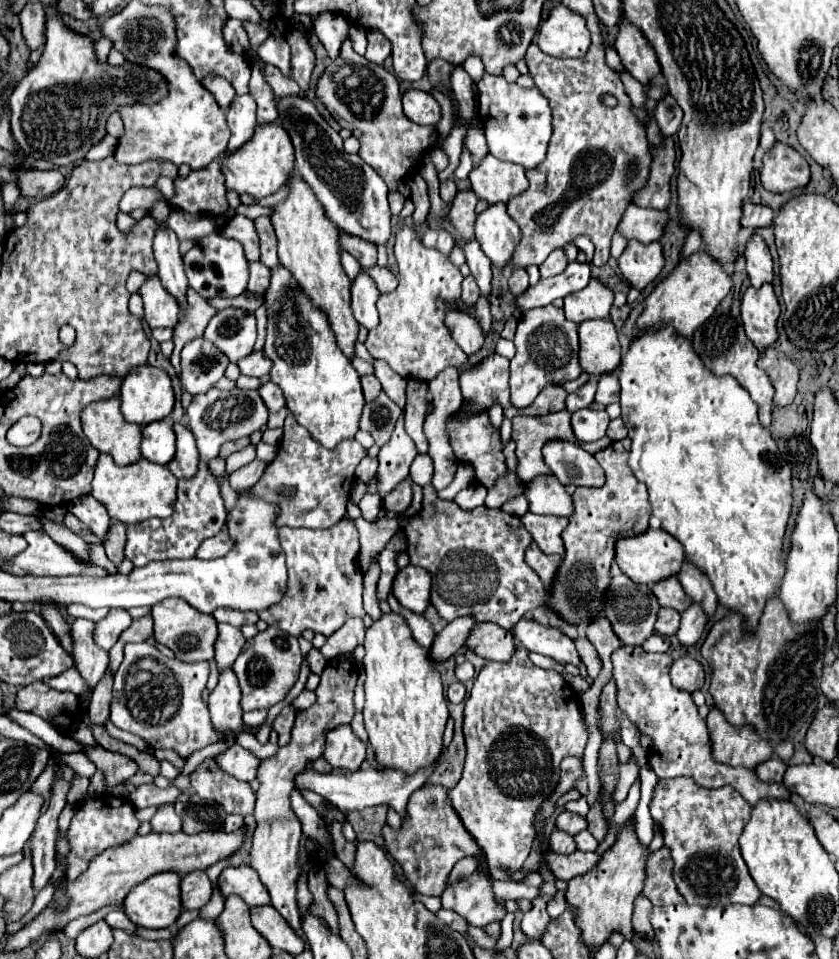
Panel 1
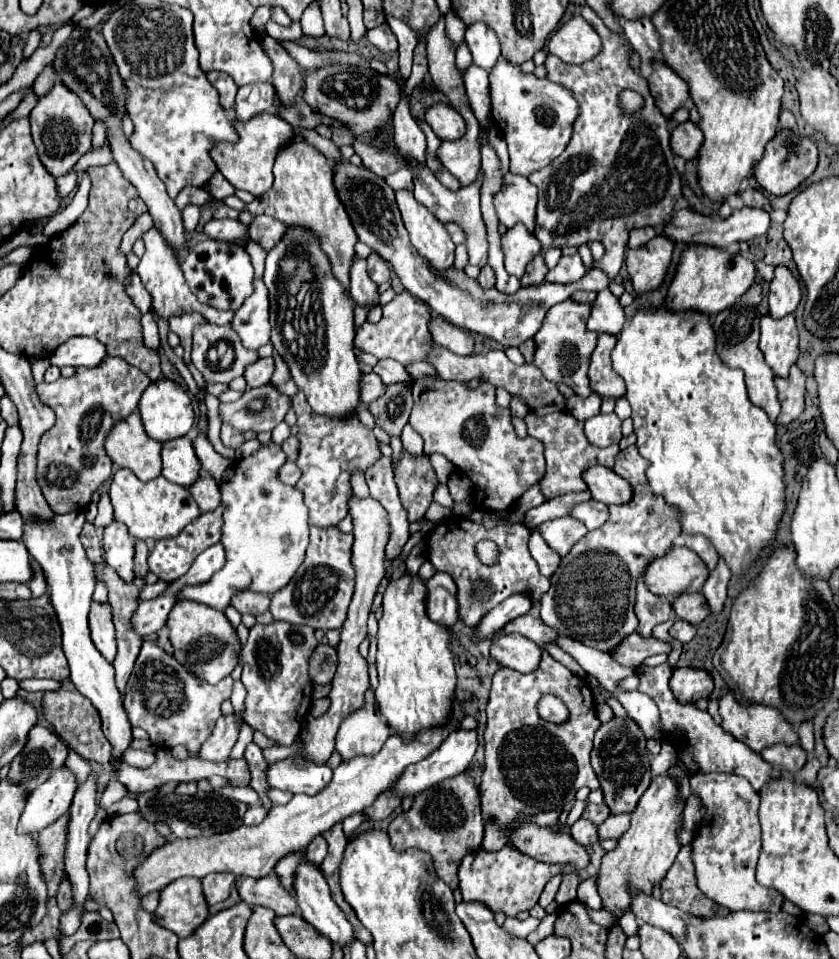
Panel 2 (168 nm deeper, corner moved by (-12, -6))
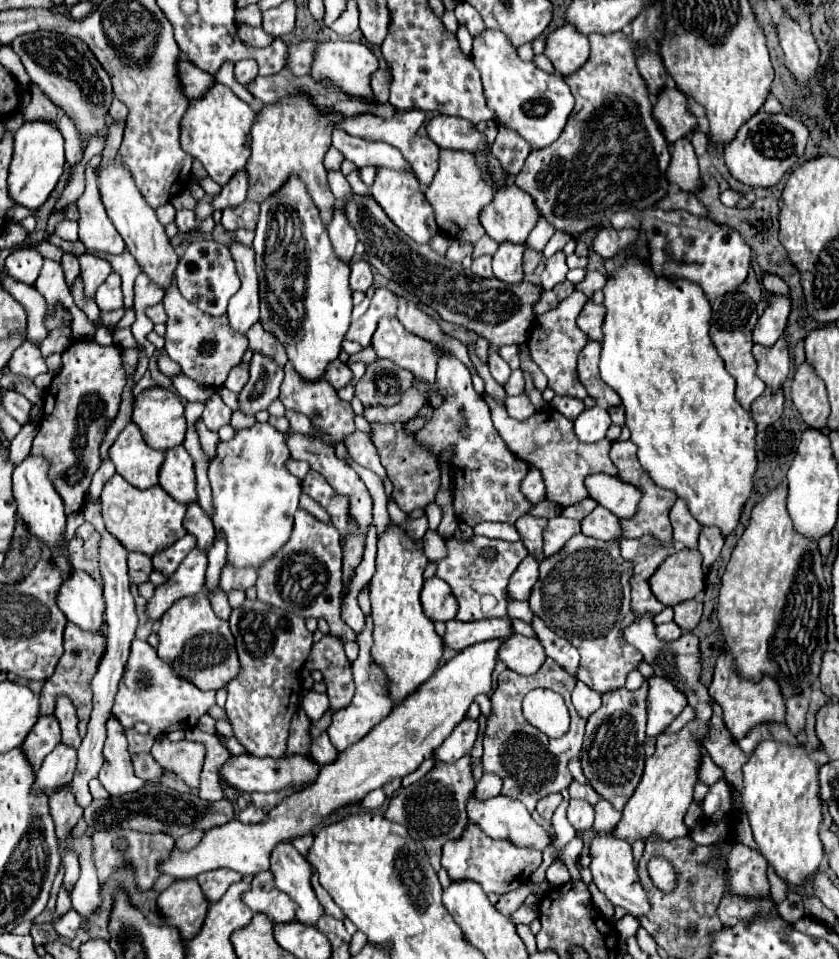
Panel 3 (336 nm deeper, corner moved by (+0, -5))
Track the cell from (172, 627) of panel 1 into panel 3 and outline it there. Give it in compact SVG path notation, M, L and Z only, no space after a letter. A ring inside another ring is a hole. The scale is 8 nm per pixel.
M204 592L176 600L170 610L160 618L160 646L158 656L172 666L172 670L192 682L200 690L220 690L224 688L240 670L240 660L234 646L234 636L228 622L218 618Z

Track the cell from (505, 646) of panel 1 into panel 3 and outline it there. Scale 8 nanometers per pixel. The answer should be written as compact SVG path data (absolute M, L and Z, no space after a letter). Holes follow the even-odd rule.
M512 634L500 648L500 660L518 674L534 674L544 664L546 652L538 638Z

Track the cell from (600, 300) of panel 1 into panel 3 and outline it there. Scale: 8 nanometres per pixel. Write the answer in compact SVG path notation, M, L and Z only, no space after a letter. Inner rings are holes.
M586 302L584 310L578 316L578 326L584 330L584 334L590 340L602 342L602 332L600 332L600 324L604 320L604 306L596 306L594 302Z

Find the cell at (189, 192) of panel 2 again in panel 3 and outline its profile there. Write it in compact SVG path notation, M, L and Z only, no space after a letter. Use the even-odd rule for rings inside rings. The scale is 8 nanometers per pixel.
M166 204L166 206L160 206L160 208L156 210L156 214L158 214L160 224L162 224L162 226L168 226L170 222L174 222L176 210L174 210L174 206L172 206L172 204Z

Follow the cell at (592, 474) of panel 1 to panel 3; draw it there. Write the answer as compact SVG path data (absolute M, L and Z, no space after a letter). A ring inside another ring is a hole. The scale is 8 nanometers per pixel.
M592 474L586 480L590 496L604 508L608 508L618 518L632 518L636 514L642 490L614 476Z

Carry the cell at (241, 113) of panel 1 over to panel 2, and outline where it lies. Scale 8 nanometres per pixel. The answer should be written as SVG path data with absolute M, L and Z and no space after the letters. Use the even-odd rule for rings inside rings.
M272 83L264 85L244 85L236 95L236 121L246 123L252 117L272 111L276 103L276 95L272 93Z

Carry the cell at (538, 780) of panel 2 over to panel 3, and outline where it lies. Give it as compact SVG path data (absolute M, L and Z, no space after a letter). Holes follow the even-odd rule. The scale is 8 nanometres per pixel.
M546 658L542 668L532 676L520 676L520 674L506 668L498 676L498 686L490 698L494 714L486 722L484 756L482 756L484 772L498 774L504 780L502 792L512 792L512 796L516 796L530 812L534 812L536 802L540 798L544 798L552 792L562 792L572 782L572 774L568 770L568 760L572 756L580 754L584 726L586 726L586 720L578 716L578 712L574 710L574 706L570 702L570 694L572 694L576 682L578 680L574 674L566 672L552 658ZM534 688L550 688L550 690L556 690L558 694L564 696L566 706L570 710L572 724L570 724L570 730L562 738L556 738L556 740L548 738L546 734L542 734L538 728L534 728L524 718L522 700Z

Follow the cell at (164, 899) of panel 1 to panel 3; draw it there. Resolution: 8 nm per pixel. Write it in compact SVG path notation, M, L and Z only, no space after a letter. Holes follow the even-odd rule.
M188 878L176 880L166 888L158 898L158 906L168 922L180 930L182 938L192 940L204 924L210 902L206 900L200 884L194 878Z

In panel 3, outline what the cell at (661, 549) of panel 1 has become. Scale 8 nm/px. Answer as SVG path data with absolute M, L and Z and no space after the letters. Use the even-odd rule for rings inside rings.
M688 548L670 554L650 580L654 596L664 606L676 606L680 602L692 600L704 590L704 586L706 572L702 568L702 556L698 550Z

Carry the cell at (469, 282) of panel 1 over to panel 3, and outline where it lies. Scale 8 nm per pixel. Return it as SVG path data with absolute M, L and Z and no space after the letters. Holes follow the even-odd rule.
M480 256L472 262L472 272L482 278L492 278L492 256Z

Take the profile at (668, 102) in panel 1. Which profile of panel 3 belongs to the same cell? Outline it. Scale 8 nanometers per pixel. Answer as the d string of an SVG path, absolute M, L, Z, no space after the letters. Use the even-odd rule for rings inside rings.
M688 138L678 140L672 146L672 162L666 172L668 182L676 184L682 192L700 192L702 190L702 176L698 168L698 158L694 154L694 148Z

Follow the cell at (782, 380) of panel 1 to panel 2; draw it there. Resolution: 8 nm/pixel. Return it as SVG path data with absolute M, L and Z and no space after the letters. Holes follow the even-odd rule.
M792 365L790 375L786 379L774 379L778 389L778 399L782 403L782 411L776 423L790 423L804 411L804 395L806 395L806 375L802 369Z

